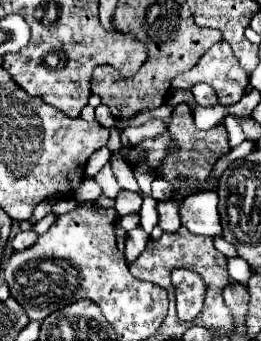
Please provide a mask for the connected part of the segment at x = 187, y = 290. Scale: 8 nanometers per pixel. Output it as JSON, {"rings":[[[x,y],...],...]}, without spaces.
{"rings":[[[176,270],[172,272],[172,284],[176,288],[176,308],[180,320],[194,320],[202,310],[204,282],[200,280],[200,276],[194,276],[194,272]]]}

